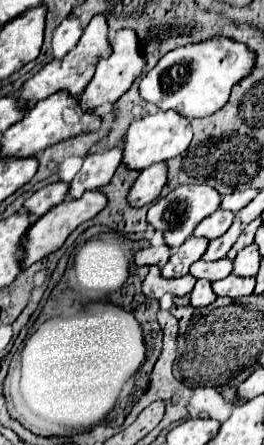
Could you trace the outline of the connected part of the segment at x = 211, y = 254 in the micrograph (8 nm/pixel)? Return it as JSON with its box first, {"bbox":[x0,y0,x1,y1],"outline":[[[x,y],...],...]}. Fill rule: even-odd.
{"bbox":[202,219,242,261],"outline":[[[234,219],[234,223],[230,225],[230,229],[228,229],[222,237],[216,237],[216,239],[210,241],[210,245],[208,245],[206,253],[202,255],[202,259],[204,259],[204,261],[224,259],[226,253],[230,251],[230,247],[232,247],[232,243],[240,237],[240,233],[242,233],[242,223],[240,223],[238,219]]]}

